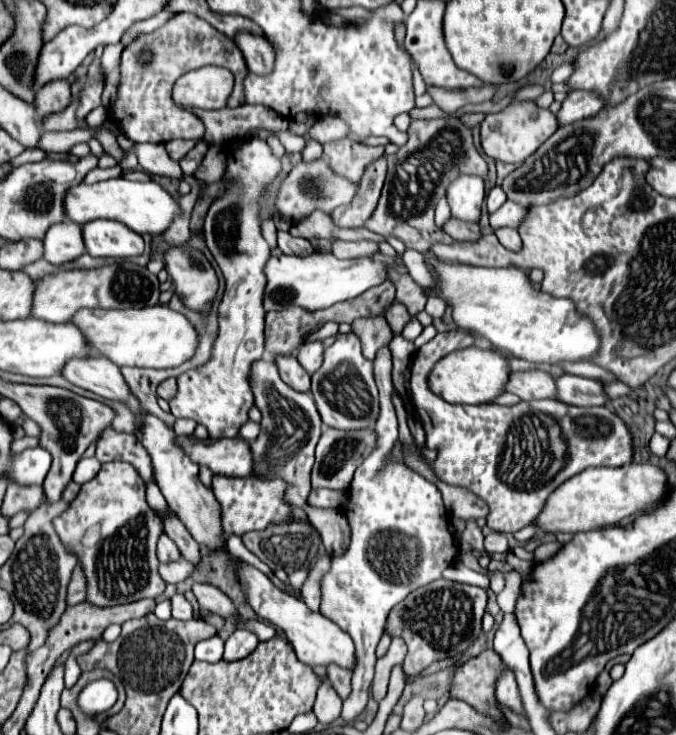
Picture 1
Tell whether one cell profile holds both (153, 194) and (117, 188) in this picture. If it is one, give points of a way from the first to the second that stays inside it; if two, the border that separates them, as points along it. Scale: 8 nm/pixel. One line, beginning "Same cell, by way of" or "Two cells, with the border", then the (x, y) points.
Same cell, by way of (133, 193)

